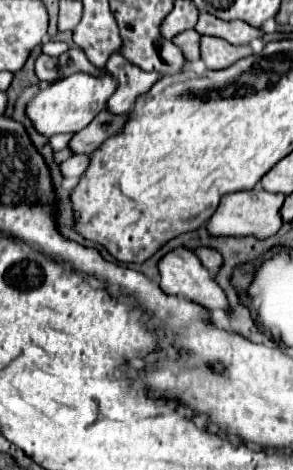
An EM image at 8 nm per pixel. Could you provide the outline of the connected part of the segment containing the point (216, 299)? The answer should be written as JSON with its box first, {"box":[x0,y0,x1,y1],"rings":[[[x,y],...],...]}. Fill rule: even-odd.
{"box":[157,247,227,309],"rings":[[[175,247],[157,263],[161,273],[161,289],[167,295],[181,295],[211,309],[227,309],[223,289],[213,281],[191,249]]]}

